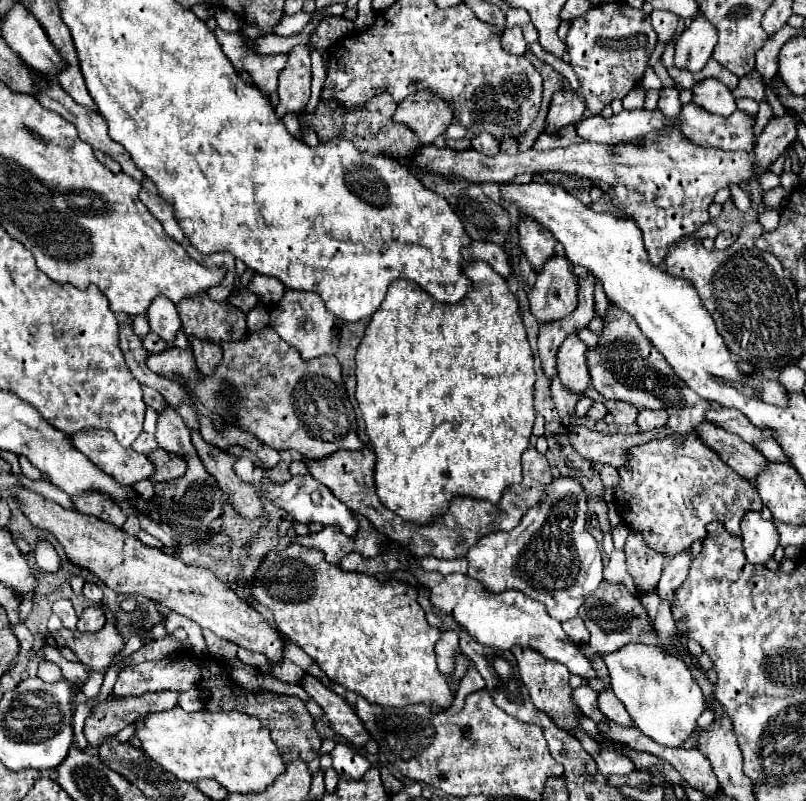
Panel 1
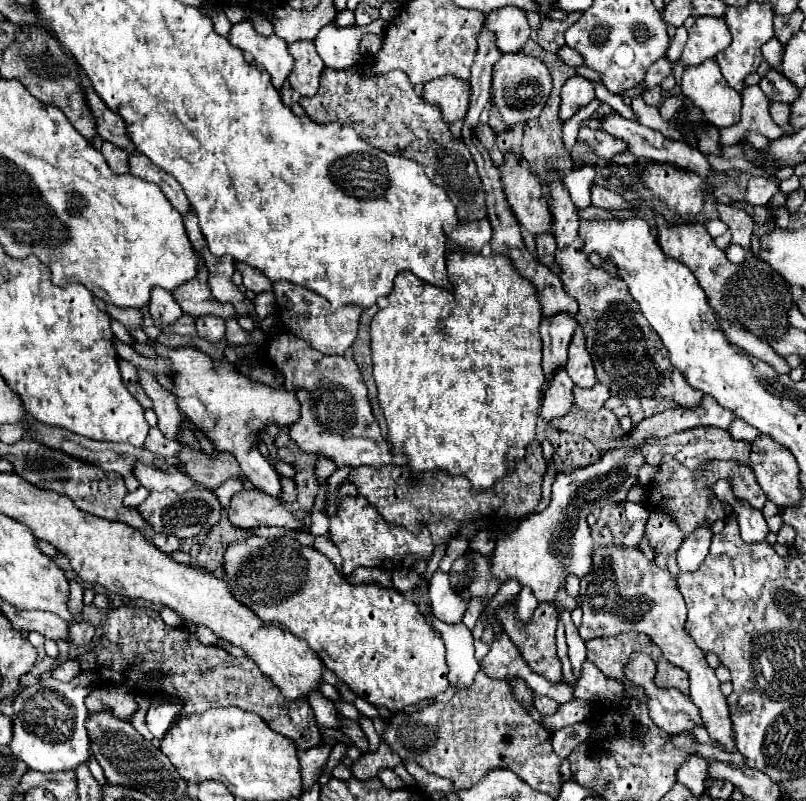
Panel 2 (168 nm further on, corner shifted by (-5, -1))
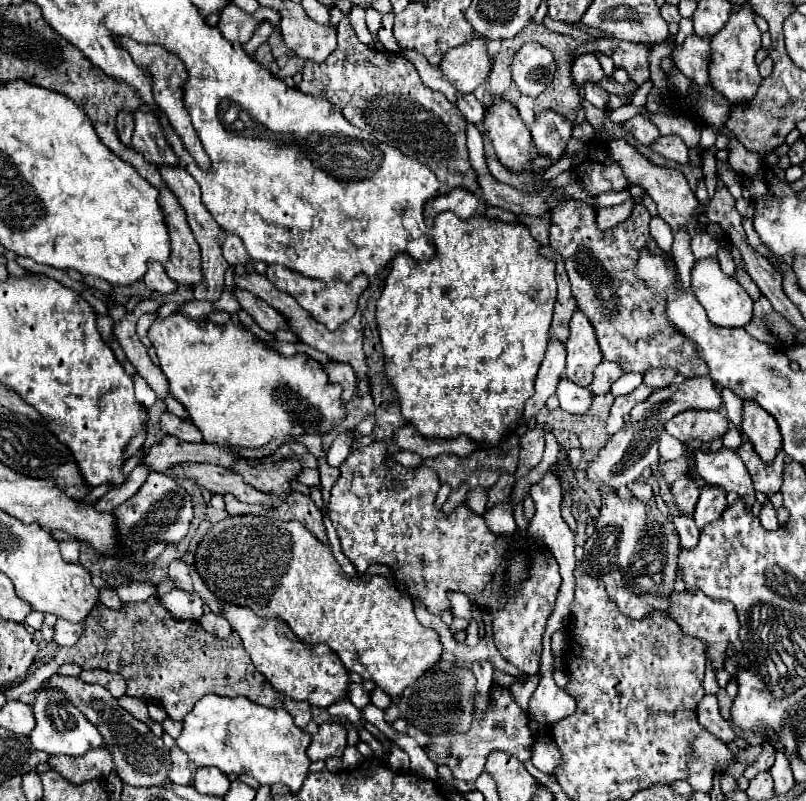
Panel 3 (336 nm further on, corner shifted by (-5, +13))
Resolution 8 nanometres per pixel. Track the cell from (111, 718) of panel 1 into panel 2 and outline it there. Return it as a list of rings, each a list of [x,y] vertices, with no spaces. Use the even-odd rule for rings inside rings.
[[[110,684],[110,686],[94,688],[86,696],[86,708],[88,708],[88,712],[108,708],[118,718],[128,720],[136,712],[136,700],[134,700],[134,692],[128,690],[126,686],[112,686]]]

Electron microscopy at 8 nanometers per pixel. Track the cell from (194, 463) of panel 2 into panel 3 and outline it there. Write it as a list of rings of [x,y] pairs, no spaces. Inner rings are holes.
[[[242,458],[230,466],[230,470],[240,474],[244,482],[250,484],[252,488],[262,492],[274,492],[280,498],[286,498],[292,492],[288,482],[296,478],[300,468],[302,466],[292,458],[280,460],[280,462],[272,458],[262,458],[258,462]]]

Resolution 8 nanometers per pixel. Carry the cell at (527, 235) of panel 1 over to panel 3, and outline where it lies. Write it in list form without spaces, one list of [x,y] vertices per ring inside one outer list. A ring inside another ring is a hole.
[[[502,100],[486,112],[484,134],[492,142],[500,164],[508,170],[522,172],[528,168],[526,164],[532,164],[532,136],[512,104]]]

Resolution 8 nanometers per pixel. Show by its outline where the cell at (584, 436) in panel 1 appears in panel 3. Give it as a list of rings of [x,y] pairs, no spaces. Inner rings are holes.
[[[688,410],[684,414],[676,414],[676,418],[666,422],[666,432],[680,442],[700,440],[702,444],[710,444],[716,438],[722,438],[728,430],[728,418],[724,412],[706,412],[706,410]]]

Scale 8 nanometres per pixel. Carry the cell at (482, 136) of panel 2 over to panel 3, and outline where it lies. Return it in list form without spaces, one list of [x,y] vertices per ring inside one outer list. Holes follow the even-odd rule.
[[[458,94],[458,104],[464,118],[474,124],[482,132],[482,120],[484,120],[484,106],[476,100],[474,94]]]

